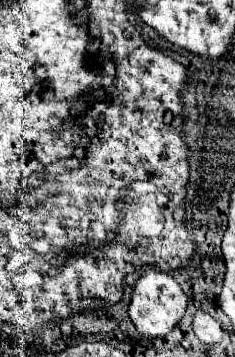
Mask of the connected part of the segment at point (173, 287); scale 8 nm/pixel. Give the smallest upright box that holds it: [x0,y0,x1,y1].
[128,270,188,338]

